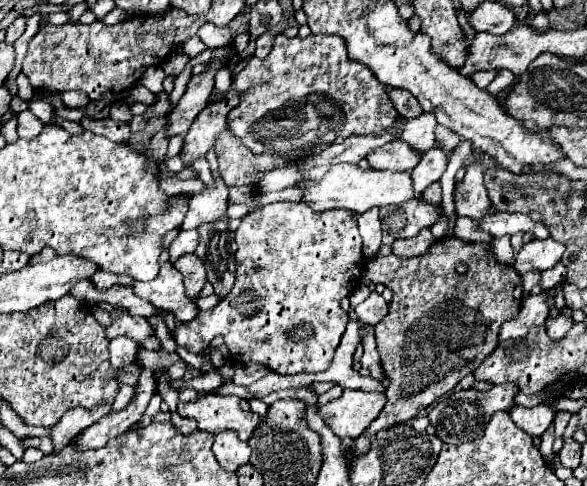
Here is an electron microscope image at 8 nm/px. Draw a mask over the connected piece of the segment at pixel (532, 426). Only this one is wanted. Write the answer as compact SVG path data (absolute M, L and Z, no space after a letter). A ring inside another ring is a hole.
M513 406L511 408L511 418L513 422L523 428L529 436L541 436L553 422L555 412L549 410L549 406L533 406L533 408L525 408L525 406Z

